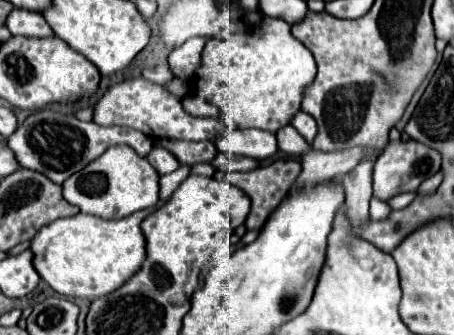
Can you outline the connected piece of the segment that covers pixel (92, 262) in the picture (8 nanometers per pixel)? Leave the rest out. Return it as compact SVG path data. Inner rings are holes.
M180 165L174 173L160 177L160 201L150 209L136 211L122 219L106 221L102 217L92 217L78 213L74 217L56 219L44 231L40 231L30 249L34 251L34 265L40 277L58 293L66 297L86 297L98 299L124 285L136 271L140 271L146 259L146 239L142 235L142 219L158 210L168 200L168 195L190 175L190 165Z

